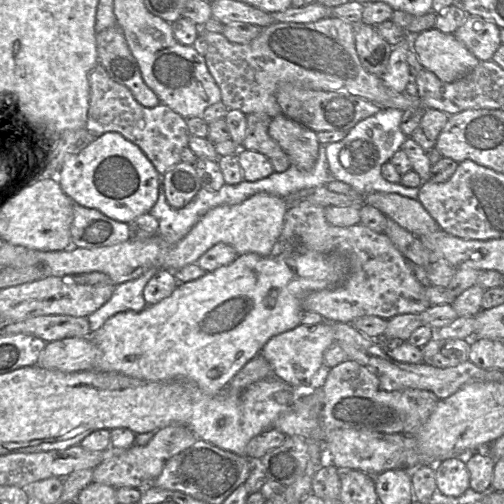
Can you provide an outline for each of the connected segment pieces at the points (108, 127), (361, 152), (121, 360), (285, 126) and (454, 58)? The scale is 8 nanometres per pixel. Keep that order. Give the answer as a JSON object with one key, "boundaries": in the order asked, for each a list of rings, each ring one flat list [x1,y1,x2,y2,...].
{"boundaries":[[[99,63,89,74,90,99,85,128,95,137,108,132,120,133,137,145,151,161,160,176,180,163,181,151,188,147,186,119,165,104,153,108,142,106,124,85,112,80]],[[381,109,378,113,359,121,347,132,343,140,326,144,325,156,331,179,348,184,361,195,373,192,396,193,418,200,419,188,408,188,388,182,381,174,382,165,391,160,408,138,400,129,402,116,403,111,399,109]],[[309,251,291,257,262,257,256,253,238,255,227,266,206,272,194,281,179,283,169,297,147,305,142,311,124,311,110,317,91,335,98,348,97,364,93,369,119,372,152,382,183,379,195,384,206,395,219,395,272,337,301,324,305,295,337,286,348,271,348,261,339,254]],[[279,114,272,117,268,134,287,154,291,165,301,170,310,170,316,163,320,150,316,132]],[[436,28,415,35,413,49,423,68,447,83,462,78,481,62,454,34,442,33]]]}

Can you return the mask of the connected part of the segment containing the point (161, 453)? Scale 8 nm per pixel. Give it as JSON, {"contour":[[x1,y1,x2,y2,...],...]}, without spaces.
{"contour":[[169,425,158,429,146,445,132,445,126,450,107,458,93,469,92,482,120,487,145,488,162,472,166,462,191,447,199,438,187,427]]}

